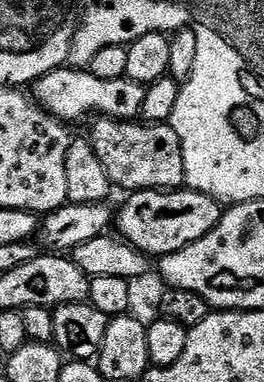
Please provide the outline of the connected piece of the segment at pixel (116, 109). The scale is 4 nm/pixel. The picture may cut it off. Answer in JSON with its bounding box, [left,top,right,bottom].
[31,68,145,124]

